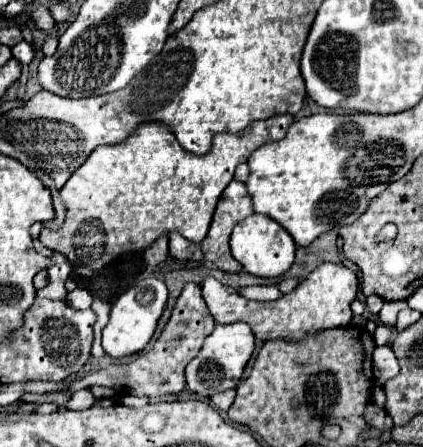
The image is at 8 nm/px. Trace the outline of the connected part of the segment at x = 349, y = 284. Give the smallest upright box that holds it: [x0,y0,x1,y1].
[202,263,358,339]

